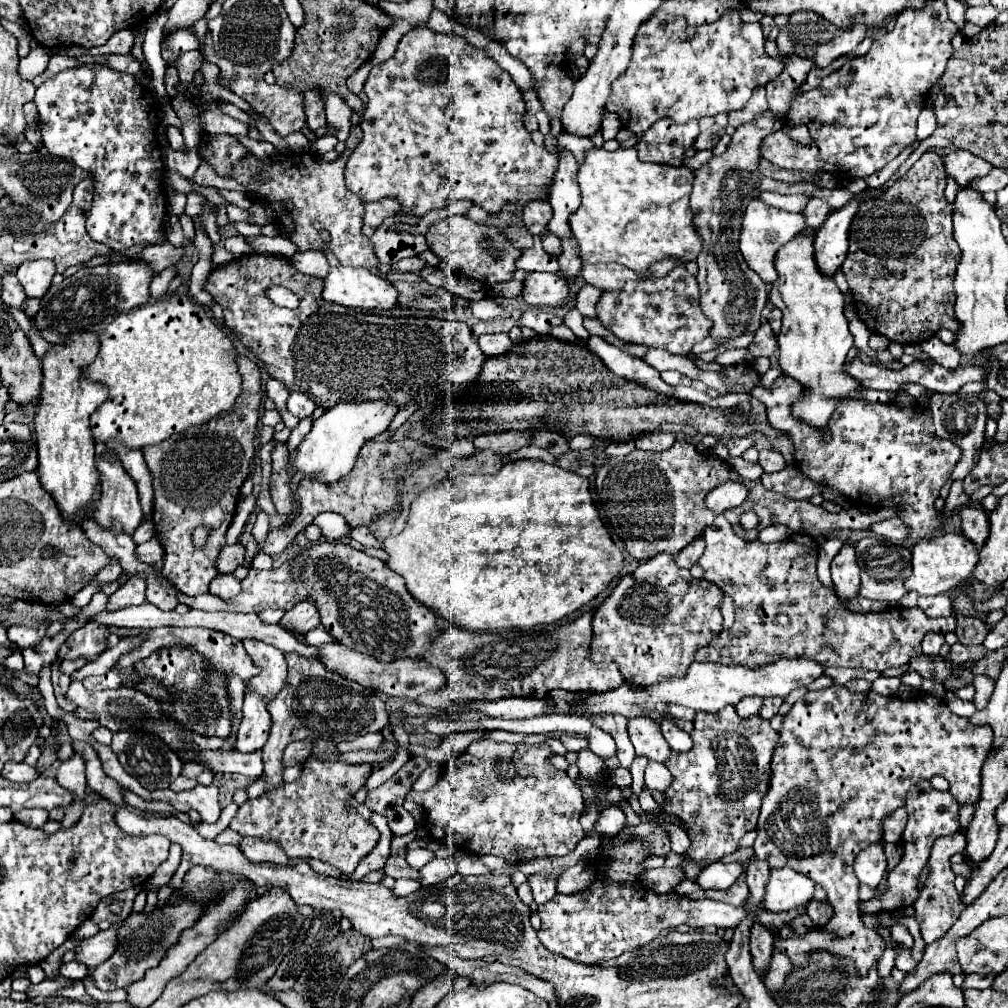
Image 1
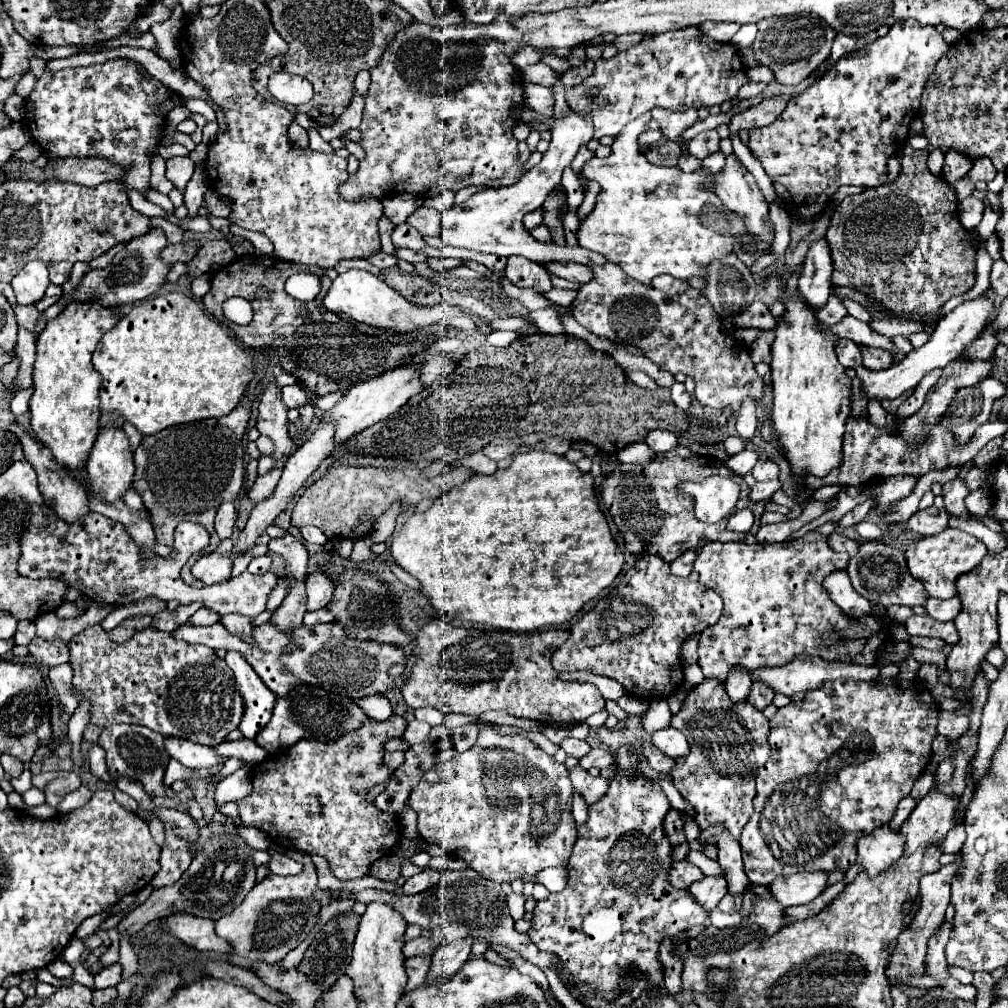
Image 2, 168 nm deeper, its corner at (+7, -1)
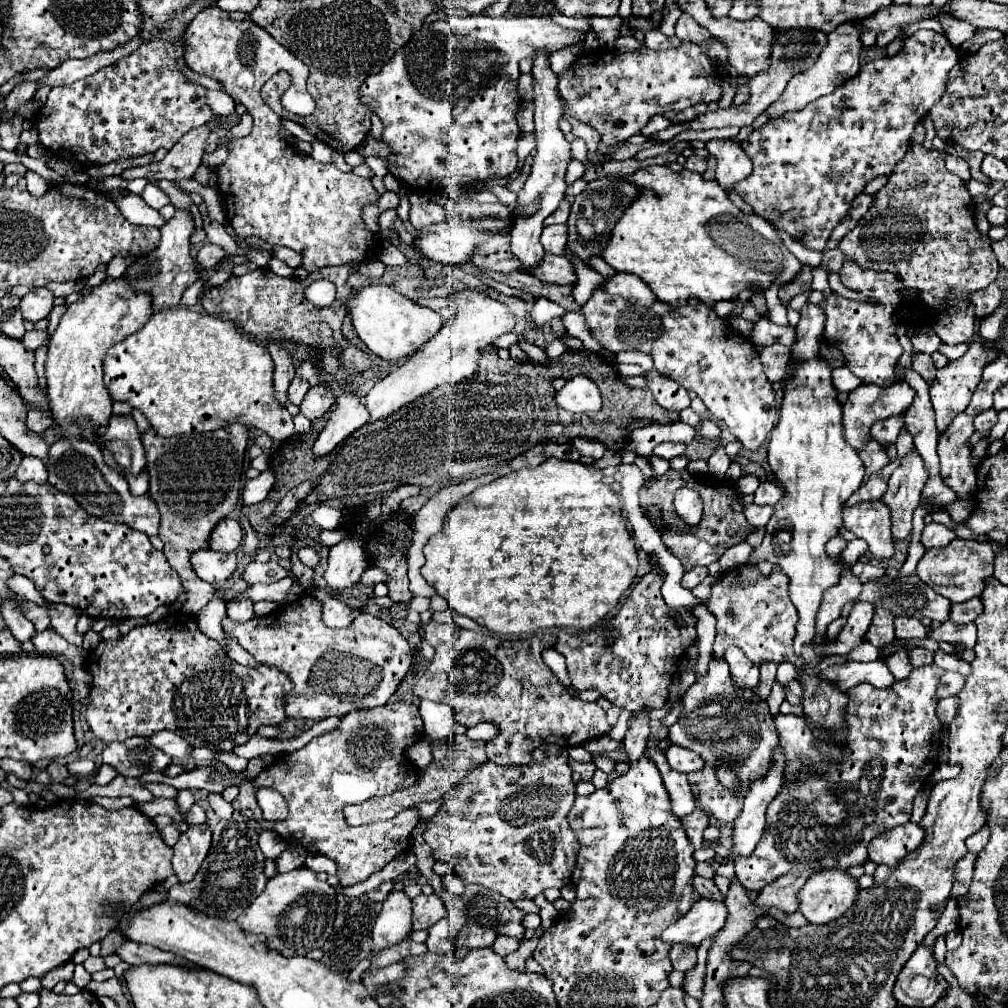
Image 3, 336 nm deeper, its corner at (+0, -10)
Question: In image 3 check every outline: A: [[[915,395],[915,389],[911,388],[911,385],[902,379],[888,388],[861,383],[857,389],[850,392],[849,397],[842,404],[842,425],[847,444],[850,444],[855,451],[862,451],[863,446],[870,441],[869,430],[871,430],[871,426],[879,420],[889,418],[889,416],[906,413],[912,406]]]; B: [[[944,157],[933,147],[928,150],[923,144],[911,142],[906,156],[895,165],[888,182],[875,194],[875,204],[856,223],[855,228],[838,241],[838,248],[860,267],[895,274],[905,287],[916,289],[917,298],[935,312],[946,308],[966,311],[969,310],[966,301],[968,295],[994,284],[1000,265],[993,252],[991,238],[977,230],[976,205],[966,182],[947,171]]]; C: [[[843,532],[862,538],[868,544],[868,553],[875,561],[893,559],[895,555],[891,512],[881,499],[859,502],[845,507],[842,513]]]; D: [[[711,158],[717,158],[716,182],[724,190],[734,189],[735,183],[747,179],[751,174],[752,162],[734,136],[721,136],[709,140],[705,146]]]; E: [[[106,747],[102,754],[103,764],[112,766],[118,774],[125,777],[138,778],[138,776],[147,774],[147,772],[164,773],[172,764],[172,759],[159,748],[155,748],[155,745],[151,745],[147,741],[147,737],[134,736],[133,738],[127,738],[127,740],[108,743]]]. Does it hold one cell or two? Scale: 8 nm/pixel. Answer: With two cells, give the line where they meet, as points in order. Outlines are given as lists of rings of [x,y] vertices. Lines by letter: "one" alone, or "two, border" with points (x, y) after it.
A: one
B: one
C: one
D: one
E: one

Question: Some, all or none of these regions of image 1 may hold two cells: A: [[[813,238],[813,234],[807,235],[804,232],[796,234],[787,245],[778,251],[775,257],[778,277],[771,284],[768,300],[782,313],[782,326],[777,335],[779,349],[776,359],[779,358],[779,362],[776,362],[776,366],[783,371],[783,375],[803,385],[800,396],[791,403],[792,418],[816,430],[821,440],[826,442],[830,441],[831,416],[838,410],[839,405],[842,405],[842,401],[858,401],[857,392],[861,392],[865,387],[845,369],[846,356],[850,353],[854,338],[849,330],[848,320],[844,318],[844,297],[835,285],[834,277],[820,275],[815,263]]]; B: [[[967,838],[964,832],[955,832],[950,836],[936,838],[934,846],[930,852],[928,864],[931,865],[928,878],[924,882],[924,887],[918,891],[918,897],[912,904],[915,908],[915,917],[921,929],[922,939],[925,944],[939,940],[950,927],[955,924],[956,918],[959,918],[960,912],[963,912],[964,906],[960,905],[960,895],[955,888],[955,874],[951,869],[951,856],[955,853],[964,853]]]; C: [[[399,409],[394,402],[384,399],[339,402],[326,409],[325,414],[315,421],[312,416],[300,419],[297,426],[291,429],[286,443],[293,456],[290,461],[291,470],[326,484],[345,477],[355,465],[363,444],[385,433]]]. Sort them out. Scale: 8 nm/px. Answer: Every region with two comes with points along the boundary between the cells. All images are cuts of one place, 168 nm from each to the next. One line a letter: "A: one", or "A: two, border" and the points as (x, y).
A: one
B: one
C: two, border (313, 420), (310, 429), (296, 447), (294, 455)

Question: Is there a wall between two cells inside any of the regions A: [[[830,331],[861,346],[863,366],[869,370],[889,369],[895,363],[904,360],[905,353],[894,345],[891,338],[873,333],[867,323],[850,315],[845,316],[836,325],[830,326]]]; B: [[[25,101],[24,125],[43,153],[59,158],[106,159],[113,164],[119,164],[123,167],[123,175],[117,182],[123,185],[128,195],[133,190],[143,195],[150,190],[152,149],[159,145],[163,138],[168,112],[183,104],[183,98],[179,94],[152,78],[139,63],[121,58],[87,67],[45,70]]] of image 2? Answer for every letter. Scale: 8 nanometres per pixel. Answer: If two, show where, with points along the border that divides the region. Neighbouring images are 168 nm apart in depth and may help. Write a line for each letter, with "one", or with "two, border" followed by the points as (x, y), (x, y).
A: two, border (861, 346), (876, 346), (890, 350), (894, 354), (893, 360), (895, 362)
B: one

